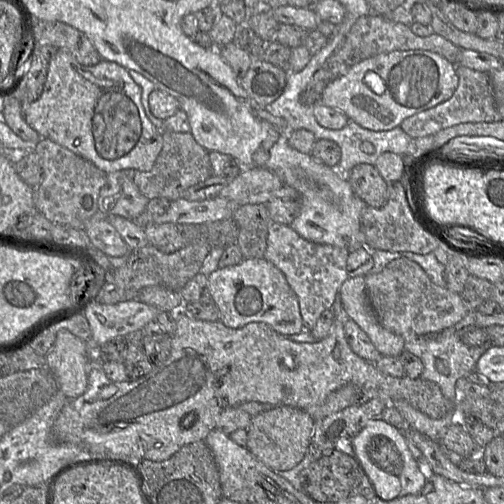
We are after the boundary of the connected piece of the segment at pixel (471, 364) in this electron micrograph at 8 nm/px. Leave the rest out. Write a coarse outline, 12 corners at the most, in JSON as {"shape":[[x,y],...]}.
{"shape":[[451,328],[410,334],[404,351],[421,359],[421,377],[458,402],[456,382],[488,350]]}

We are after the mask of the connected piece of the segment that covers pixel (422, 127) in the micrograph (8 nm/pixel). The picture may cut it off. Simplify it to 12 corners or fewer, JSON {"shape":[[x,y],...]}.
{"shape":[[456,65],[446,101],[400,123],[413,139],[501,119],[488,73]]}

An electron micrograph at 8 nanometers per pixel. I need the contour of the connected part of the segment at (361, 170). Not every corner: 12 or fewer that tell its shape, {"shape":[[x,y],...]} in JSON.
{"shape":[[358,164],[348,182],[366,206],[382,208],[389,185],[371,164]]}

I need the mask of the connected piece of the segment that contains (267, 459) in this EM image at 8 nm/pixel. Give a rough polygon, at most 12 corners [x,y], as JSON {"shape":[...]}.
{"shape":[[277,406],[252,417],[246,448],[271,470],[304,458],[315,420]]}

